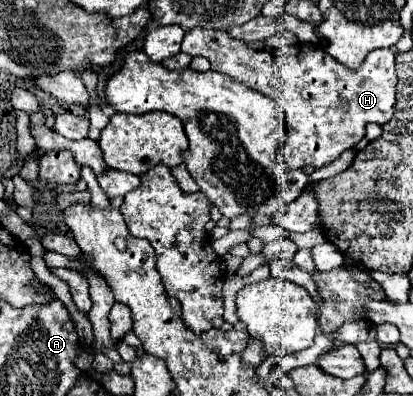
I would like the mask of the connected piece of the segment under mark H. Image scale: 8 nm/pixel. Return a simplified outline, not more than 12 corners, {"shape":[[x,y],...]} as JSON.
{"shape":[[196,27],[182,51],[274,99],[284,161],[322,167],[396,111],[394,51],[358,71],[316,45],[252,51]]}

